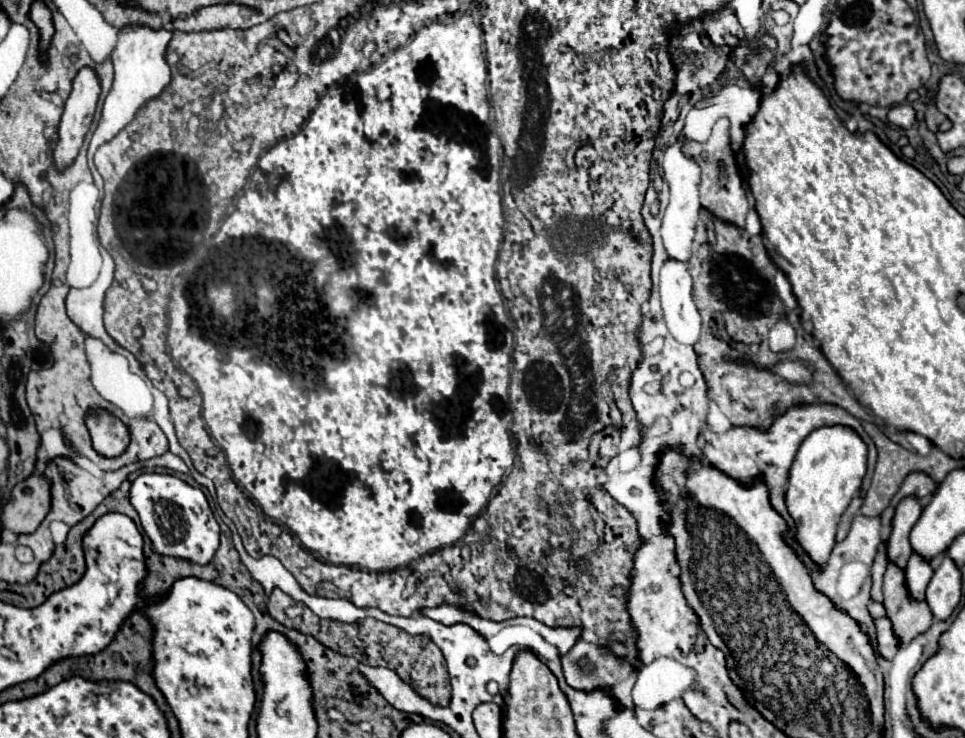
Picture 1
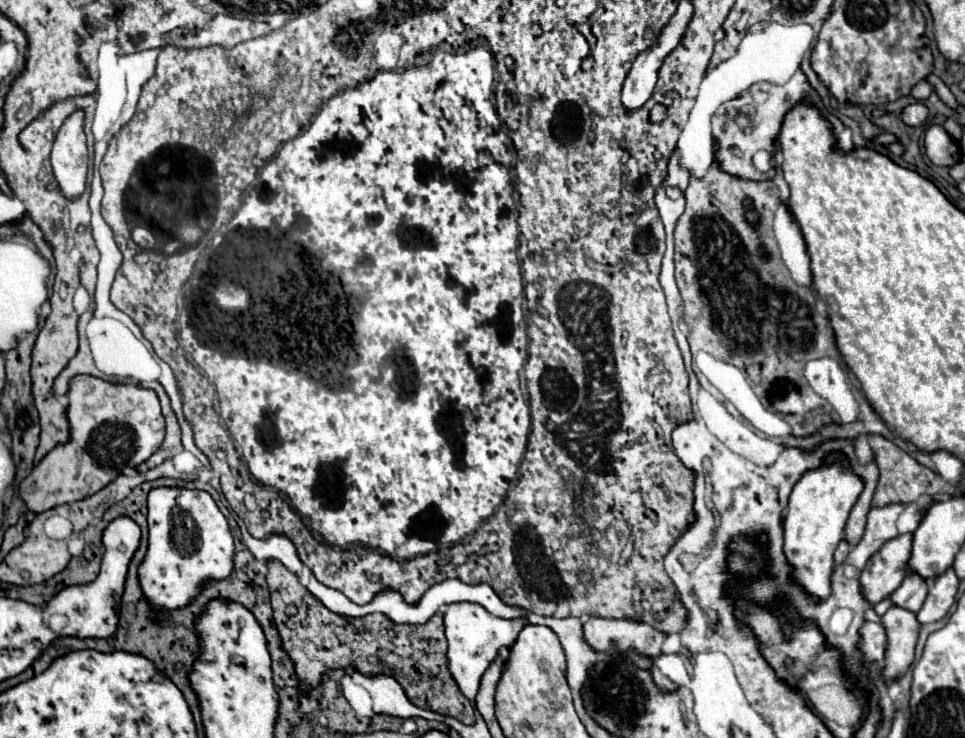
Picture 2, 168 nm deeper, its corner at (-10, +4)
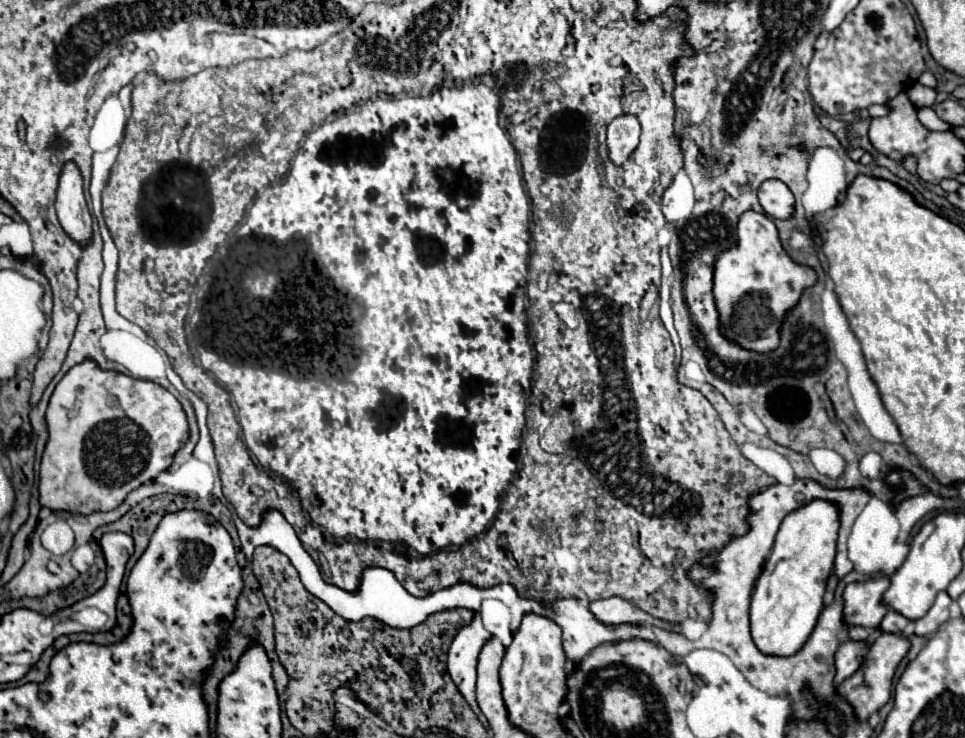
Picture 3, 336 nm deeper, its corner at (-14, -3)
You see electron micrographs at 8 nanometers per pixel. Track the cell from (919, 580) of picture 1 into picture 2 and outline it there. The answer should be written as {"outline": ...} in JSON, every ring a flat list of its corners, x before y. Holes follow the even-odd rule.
{"outline":[[909,572,907,578,903,580,903,584,891,594,893,604,903,606,911,612,919,612,925,598,927,598,927,580,915,572]]}

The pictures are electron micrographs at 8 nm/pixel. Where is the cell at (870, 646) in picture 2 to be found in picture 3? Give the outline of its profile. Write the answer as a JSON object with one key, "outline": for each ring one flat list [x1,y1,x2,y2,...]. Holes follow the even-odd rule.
{"outline":[[847,641,835,653,835,683,839,685,843,679,851,677,855,669,859,669,869,645,865,641]]}

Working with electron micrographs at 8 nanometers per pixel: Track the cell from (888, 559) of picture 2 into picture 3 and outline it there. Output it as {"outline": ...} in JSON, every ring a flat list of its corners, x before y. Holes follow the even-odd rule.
{"outline":[[875,577,863,583,851,583,845,587,843,591,843,623,845,625,859,625,859,627,867,627,867,629,875,629,879,627,879,623,883,621,887,607,881,605,881,597,889,587,889,577]]}

